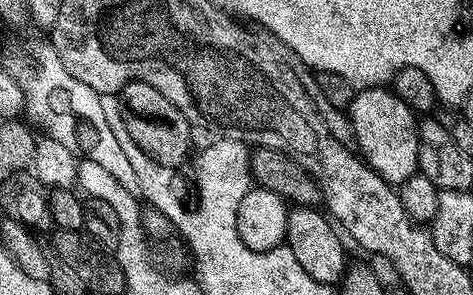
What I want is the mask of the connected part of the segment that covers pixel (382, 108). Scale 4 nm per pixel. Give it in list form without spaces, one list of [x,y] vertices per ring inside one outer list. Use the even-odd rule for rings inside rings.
[[[363,88],[355,95],[349,107],[352,130],[355,133],[354,145],[364,162],[383,177],[392,186],[398,188],[409,176],[419,173],[419,122],[416,111],[405,100],[398,98],[391,88]]]

